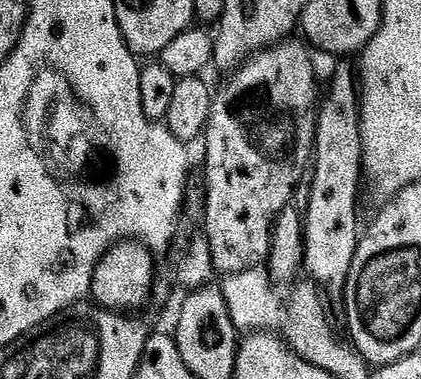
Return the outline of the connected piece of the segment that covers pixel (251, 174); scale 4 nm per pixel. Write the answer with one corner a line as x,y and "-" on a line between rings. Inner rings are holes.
287,38
281,44
275,44
273,48
259,52
257,56
251,56
241,68
229,73
226,85
217,89
212,114
206,123
204,141
206,140
206,232
204,239
208,242
215,273
223,277
232,274
240,274
249,268
257,268
265,265
270,258
270,239
274,236
274,223
278,221
284,209
291,207
294,196
294,187
305,181
308,169
314,158
314,143
316,142
316,122
318,121
318,109
320,107
320,88
318,92
318,80
314,77
314,60
311,49
301,39

